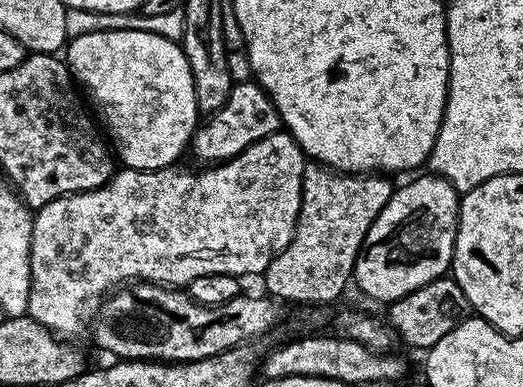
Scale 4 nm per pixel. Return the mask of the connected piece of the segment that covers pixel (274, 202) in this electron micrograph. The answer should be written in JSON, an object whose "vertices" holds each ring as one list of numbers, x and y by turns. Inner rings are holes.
{"vertices":[[280,130,253,142,232,160,224,160,204,167,202,169,204,172,182,172,179,166,146,172,123,166,116,171,109,182,105,182,99,188,88,192,73,192,49,202,34,213,31,222,31,289,27,315,41,322,41,326,45,326,60,338,75,338,71,336,81,335,83,327,87,324,87,304,93,303,99,295,102,297,110,293,116,286,126,285,123,284,126,280,152,280,155,284,163,284,162,286,185,286,193,282,193,278,201,278,201,274,229,274,240,278,255,275,258,277,267,271,269,262,273,262,273,258,277,258,277,254,281,254,281,250,285,250,285,246,289,246,293,238,295,223,301,210,304,163,305,157,299,143,294,140,290,132]]}

